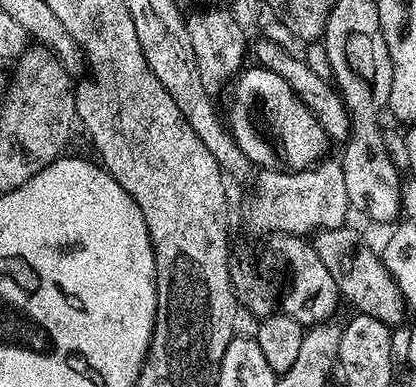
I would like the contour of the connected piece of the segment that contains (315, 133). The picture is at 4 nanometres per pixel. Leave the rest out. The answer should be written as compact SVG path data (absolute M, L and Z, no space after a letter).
M250 65L233 80L232 86L234 92L230 95L230 108L227 109L226 115L224 111L224 119L230 135L240 147L240 153L244 153L250 164L258 169L304 171L319 162L318 150L321 149L322 142L327 142L328 136L319 128L308 108L299 101L294 90L280 77L276 77L276 73L257 65Z

